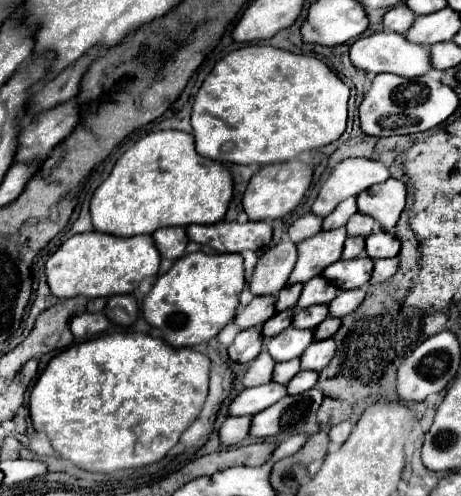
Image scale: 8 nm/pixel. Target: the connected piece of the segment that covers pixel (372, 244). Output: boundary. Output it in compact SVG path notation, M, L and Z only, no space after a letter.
M383 230L377 234L371 234L367 238L367 256L371 260L377 258L393 258L399 254L399 240L393 234L385 234Z

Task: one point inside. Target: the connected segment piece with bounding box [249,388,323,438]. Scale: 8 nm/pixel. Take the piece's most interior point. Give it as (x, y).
(289, 413)

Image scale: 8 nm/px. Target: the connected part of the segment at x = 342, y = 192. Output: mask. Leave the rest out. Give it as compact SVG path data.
M349 158L335 166L329 180L323 184L311 212L319 218L329 216L339 202L349 196L357 196L359 192L371 188L373 184L381 184L389 178L389 170L383 162L367 160L367 158Z

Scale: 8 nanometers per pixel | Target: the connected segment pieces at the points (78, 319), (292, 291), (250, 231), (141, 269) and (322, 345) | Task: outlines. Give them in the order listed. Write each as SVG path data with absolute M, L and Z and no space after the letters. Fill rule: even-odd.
M97 312L97 314L79 314L71 320L71 332L77 340L91 340L99 334L103 334L109 328L109 320L105 316L105 312Z
M293 284L293 286L285 286L285 290L279 292L277 296L277 302L275 302L275 310L277 312L283 312L287 308L295 308L297 300L299 300L299 294L303 290L303 284Z
M223 220L211 226L193 224L187 228L187 234L193 242L207 244L215 252L243 252L243 250L261 252L271 242L271 226L267 222L239 224L239 222ZM257 246L263 246L263 248L257 248Z
M83 232L71 236L45 264L47 282L57 298L73 296L113 296L133 292L143 278L155 276L159 272L159 250L151 236L111 236L103 232Z
M327 338L327 340L315 340L309 344L309 348L301 354L301 370L323 370L329 360L335 354L335 340Z

